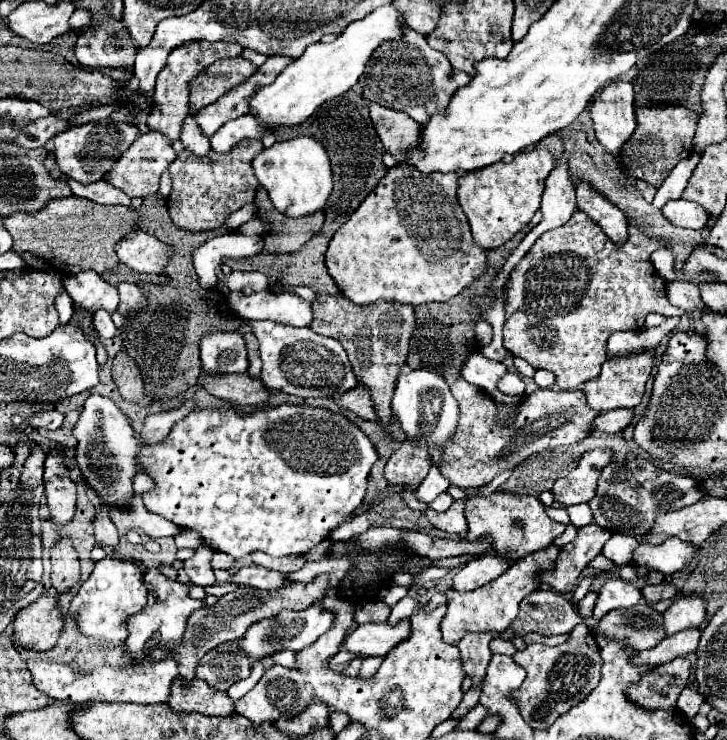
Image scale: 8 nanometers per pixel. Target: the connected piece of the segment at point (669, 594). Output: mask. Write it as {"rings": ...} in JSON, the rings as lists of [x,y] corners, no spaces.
{"rings":[[[648,584],[644,586],[642,594],[644,594],[644,600],[646,602],[658,602],[658,600],[668,600],[668,598],[674,598],[678,594],[678,586],[674,584]]]}

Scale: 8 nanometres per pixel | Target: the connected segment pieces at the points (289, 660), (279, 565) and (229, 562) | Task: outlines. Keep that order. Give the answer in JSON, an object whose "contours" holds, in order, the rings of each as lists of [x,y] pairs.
{"contours":[[[[280,650],[278,654],[274,654],[272,656],[272,660],[274,660],[274,664],[282,664],[282,666],[286,666],[286,668],[294,668],[294,664],[296,664],[296,654],[292,654],[292,652],[288,652],[288,650]]],[[[254,552],[252,554],[252,562],[270,570],[278,570],[278,572],[296,572],[304,566],[304,556],[282,556],[282,558],[272,558],[268,554],[262,552]]],[[[216,552],[214,554],[214,568],[222,568],[222,570],[232,570],[236,566],[236,560],[222,554],[222,552]]]]}

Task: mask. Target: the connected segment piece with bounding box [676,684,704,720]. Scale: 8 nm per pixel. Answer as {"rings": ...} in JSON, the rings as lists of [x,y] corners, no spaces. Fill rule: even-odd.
{"rings":[[[692,684],[692,686],[686,686],[678,698],[678,710],[682,710],[686,714],[688,720],[692,720],[698,710],[700,710],[700,704],[702,704],[702,694],[698,694],[698,688]]]}

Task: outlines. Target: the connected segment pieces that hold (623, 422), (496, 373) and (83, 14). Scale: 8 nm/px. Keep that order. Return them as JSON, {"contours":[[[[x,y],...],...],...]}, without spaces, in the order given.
{"contours":[[[[610,410],[594,420],[594,428],[602,432],[620,432],[632,424],[634,410]]],[[[472,354],[462,366],[462,378],[486,392],[496,390],[496,382],[506,374],[506,366],[502,362],[488,360],[484,354]]],[[[76,10],[74,14],[72,14],[72,18],[70,18],[70,26],[72,28],[76,28],[76,30],[82,30],[84,26],[88,26],[90,24],[90,12],[86,12],[86,10]]]]}

